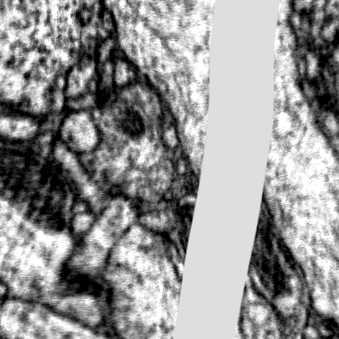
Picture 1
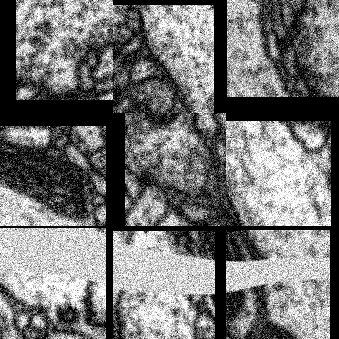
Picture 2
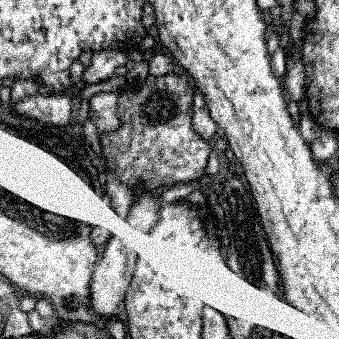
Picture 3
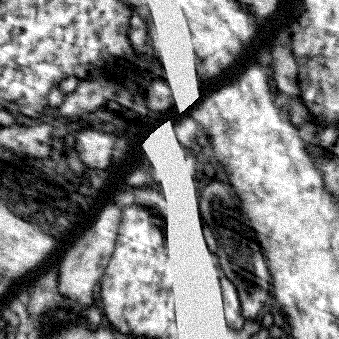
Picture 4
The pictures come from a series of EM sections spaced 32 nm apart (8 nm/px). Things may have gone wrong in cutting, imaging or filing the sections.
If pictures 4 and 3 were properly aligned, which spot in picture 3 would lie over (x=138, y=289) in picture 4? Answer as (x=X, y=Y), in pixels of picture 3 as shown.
(x=160, y=313)

